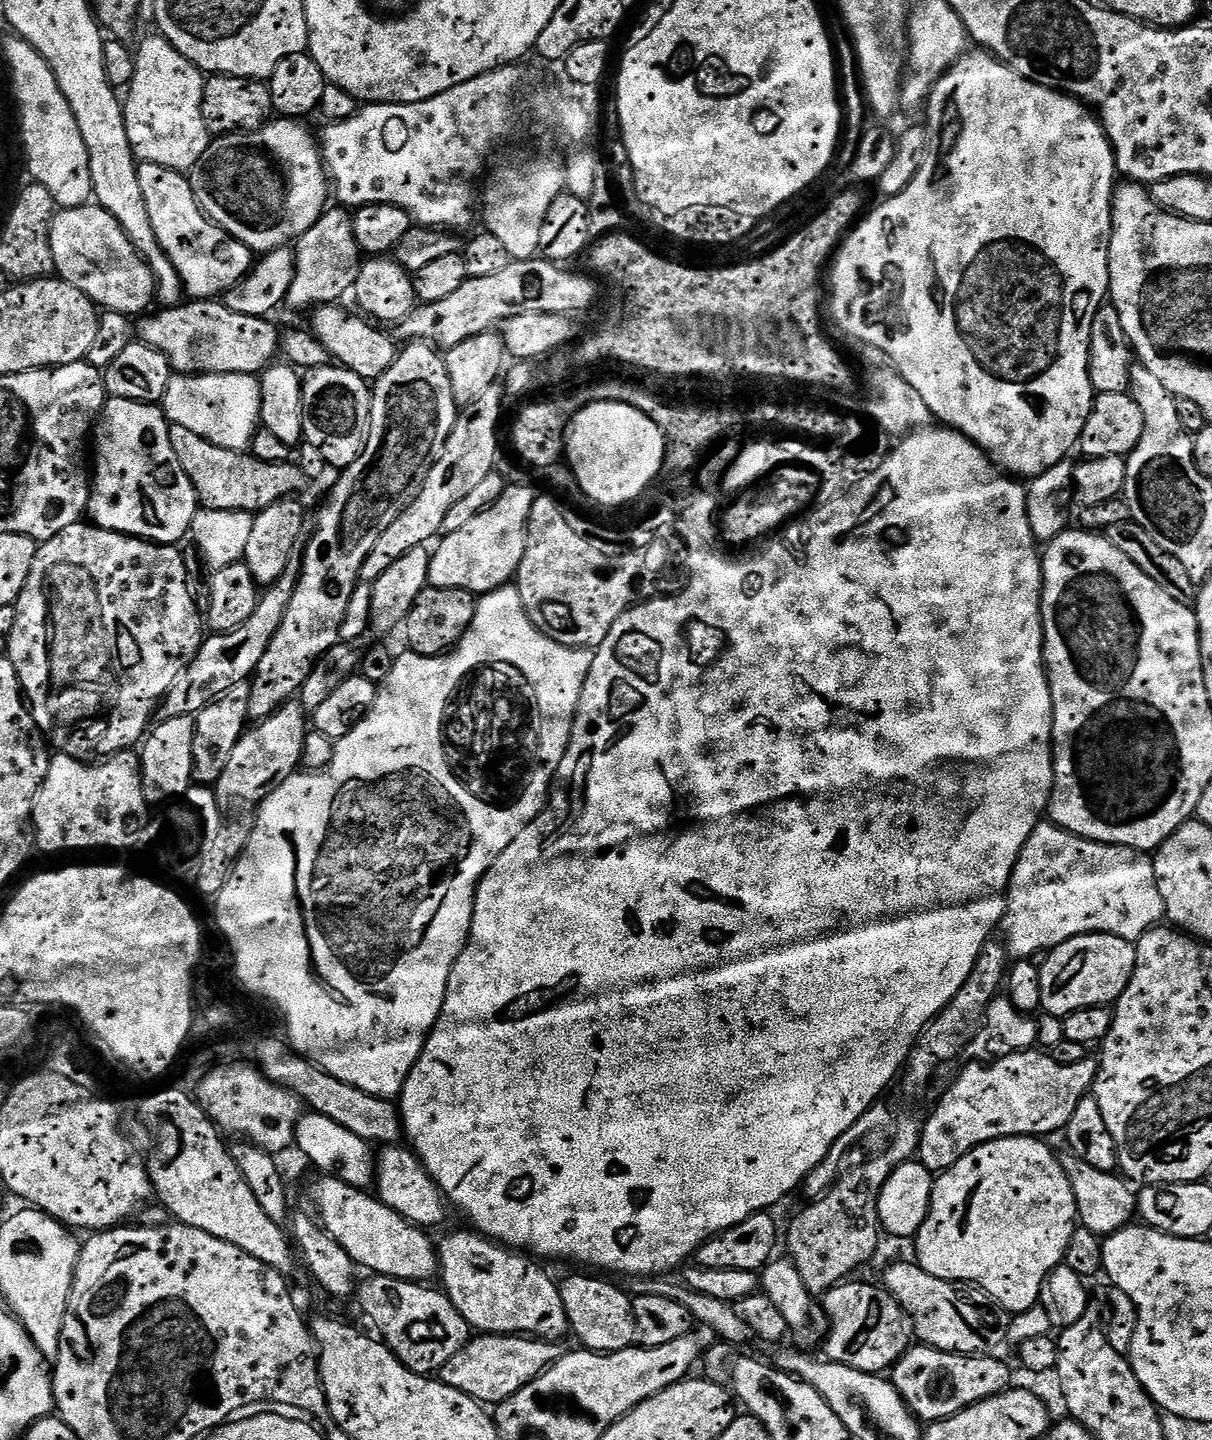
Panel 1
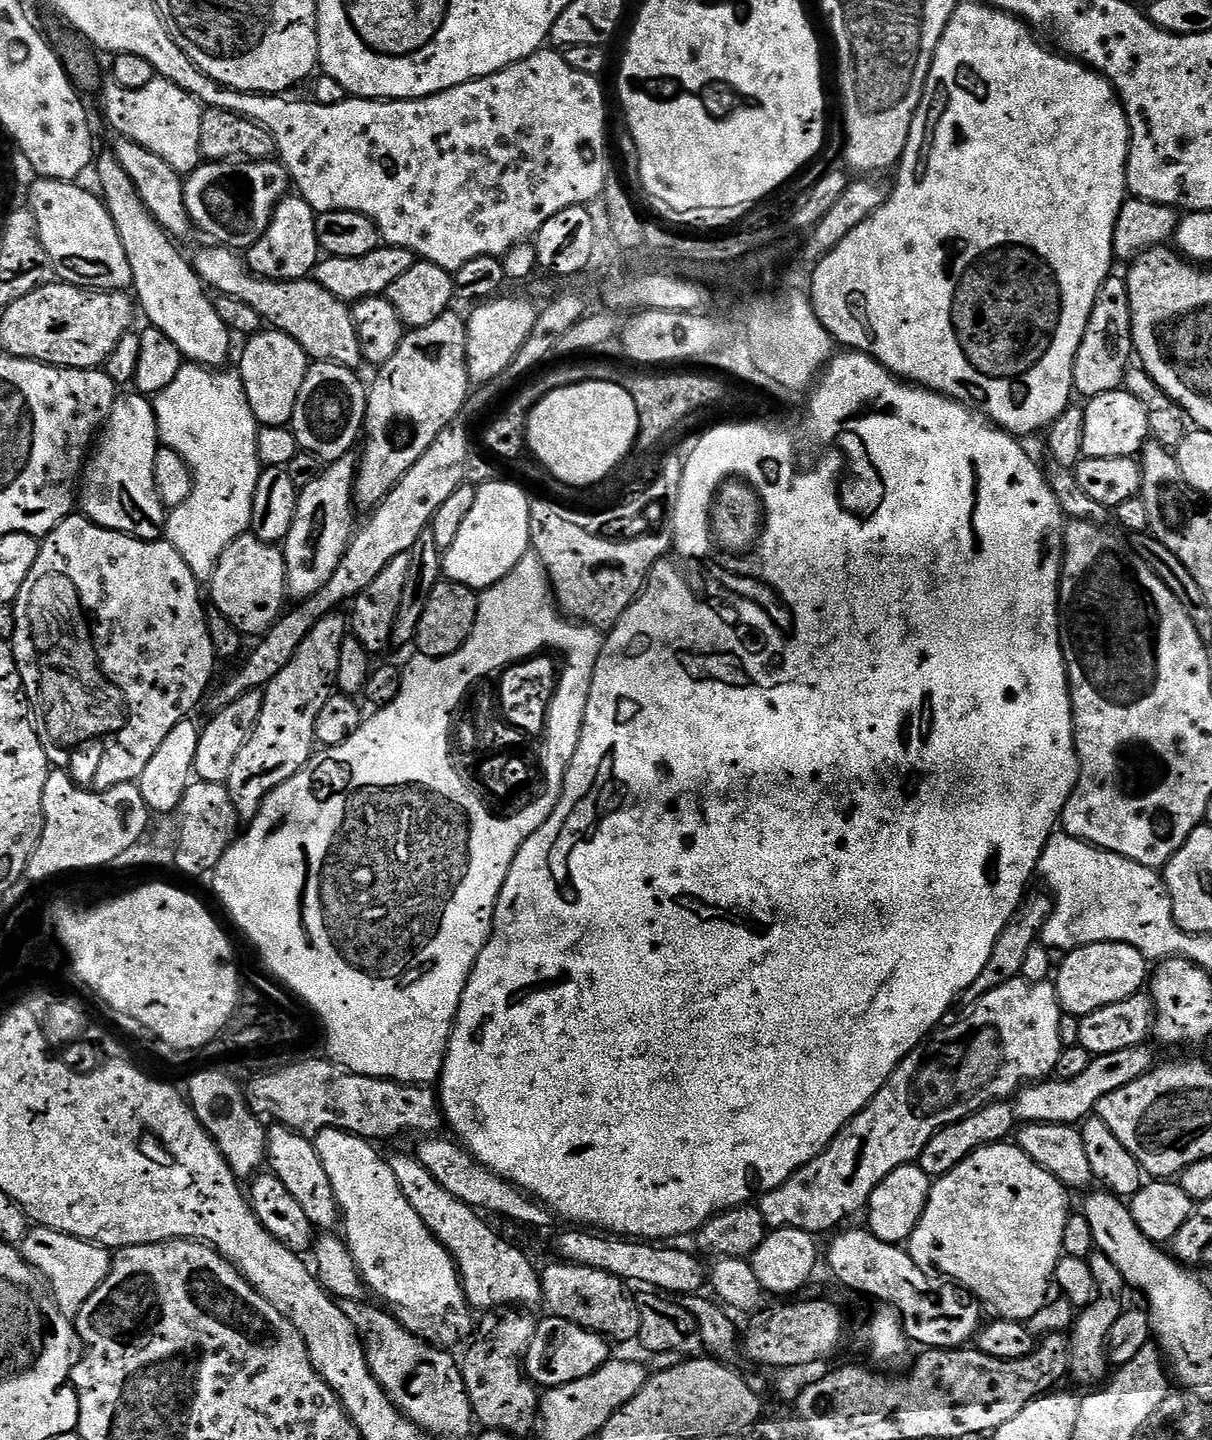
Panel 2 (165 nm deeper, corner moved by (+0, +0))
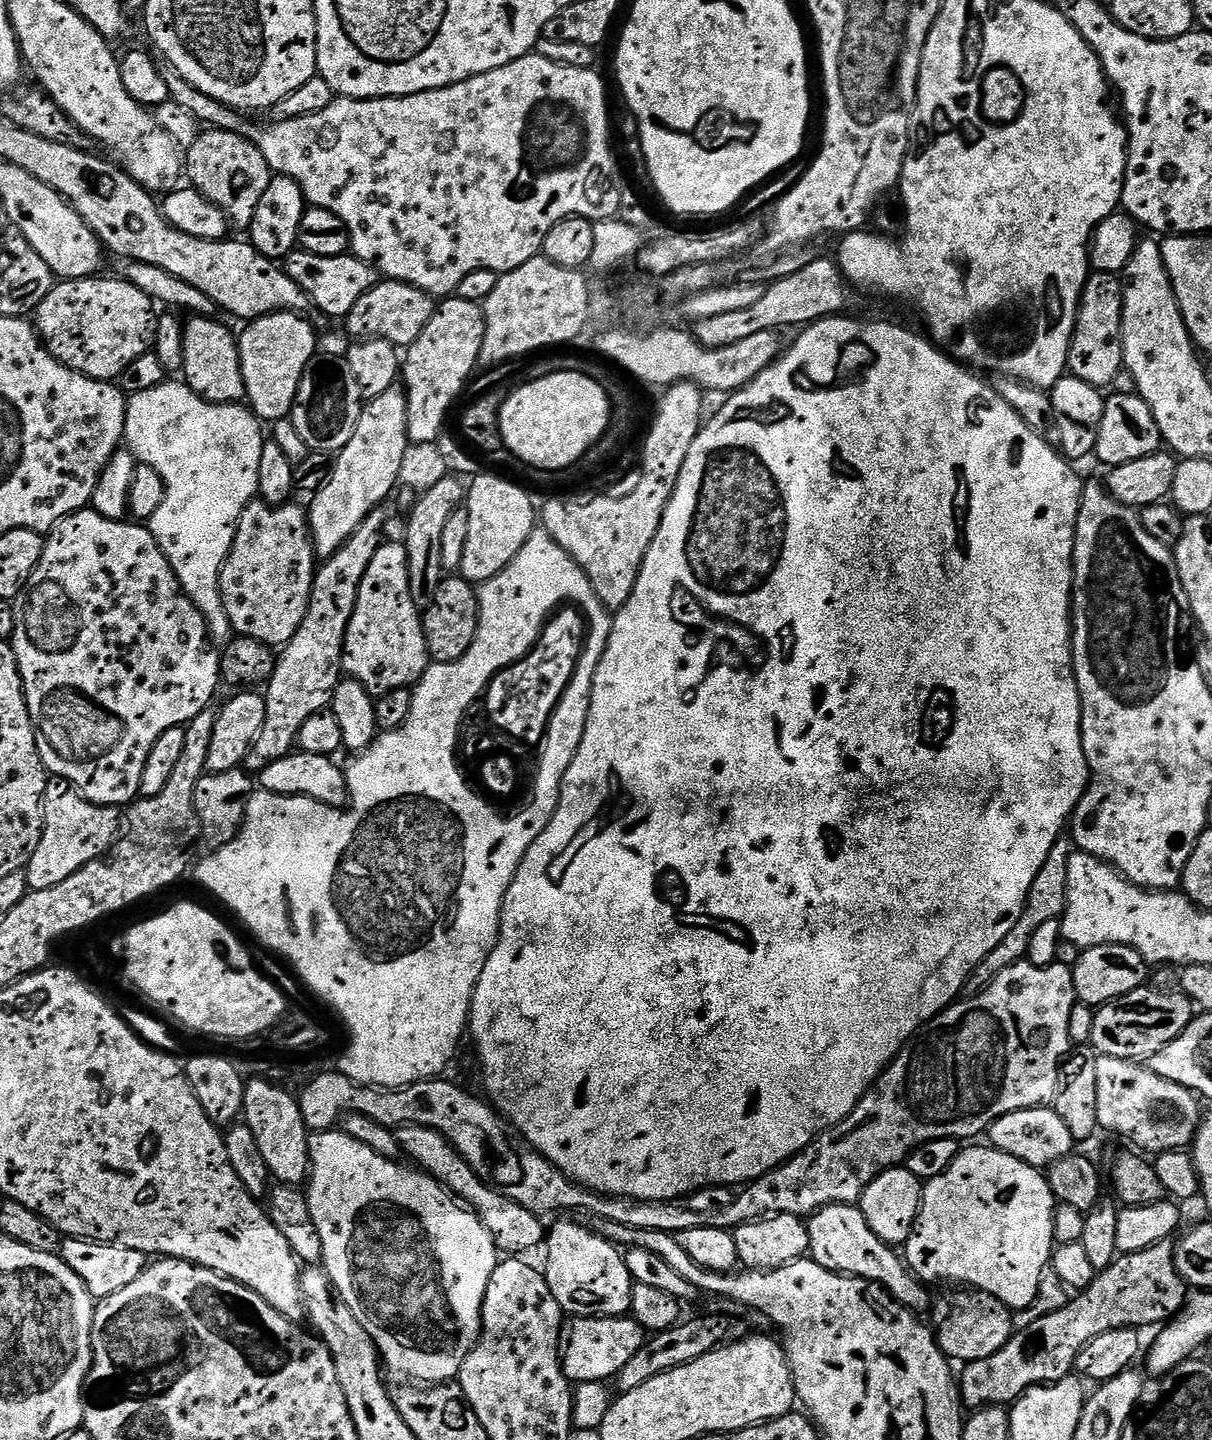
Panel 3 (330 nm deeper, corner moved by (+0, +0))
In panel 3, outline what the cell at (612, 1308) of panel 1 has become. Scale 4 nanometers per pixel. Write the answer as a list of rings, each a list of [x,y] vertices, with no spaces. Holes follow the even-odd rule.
[[[560,1220],[546,1232],[548,1257],[542,1263],[542,1271],[550,1286],[550,1294],[558,1302],[560,1311],[572,1318],[593,1316],[601,1320],[607,1316],[627,1317],[632,1311],[632,1285],[630,1270],[626,1270],[624,1252],[606,1238],[599,1236],[591,1227],[586,1228],[576,1220]]]

